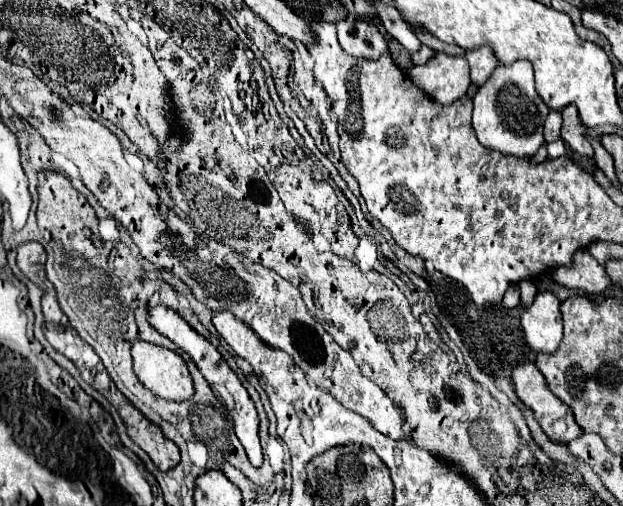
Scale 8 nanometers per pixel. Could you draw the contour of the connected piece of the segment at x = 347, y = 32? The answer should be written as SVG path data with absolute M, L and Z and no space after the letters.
M340 21L338 39L342 49L354 57L376 59L388 51L384 35L372 21Z

